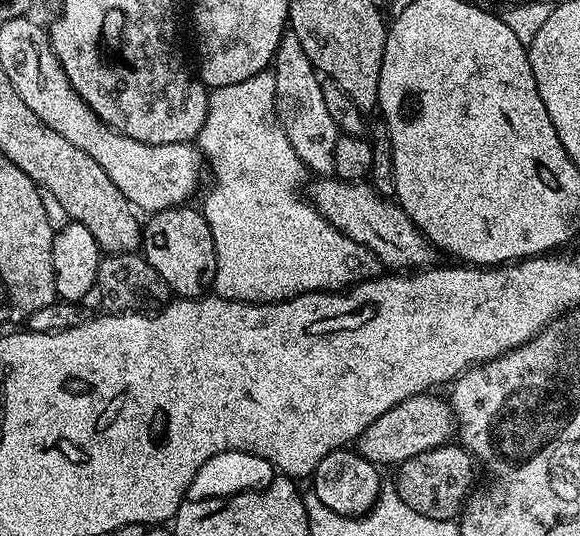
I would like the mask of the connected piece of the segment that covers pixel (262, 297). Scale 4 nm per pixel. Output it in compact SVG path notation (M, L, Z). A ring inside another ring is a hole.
M272 68L264 69L259 75L251 75L251 79L247 79L243 83L235 83L231 87L219 87L218 89L212 90L209 95L209 114L207 119L203 123L203 127L199 131L199 135L196 139L196 146L201 150L202 158L207 162L207 169L213 172L213 182L209 185L209 190L205 193L205 205L203 204L203 212L207 223L211 227L211 235L215 239L215 259L217 260L217 270L215 271L215 279L213 280L212 292L219 297L225 297L228 301L252 301L254 303L276 303L279 301L285 301L288 297L298 297L301 293L319 293L322 291L344 291L352 286L358 285L361 281L370 281L372 277L378 276L382 272L383 266L381 260L376 257L367 247L363 247L359 243L355 243L347 235L343 235L338 229L333 226L330 221L313 205L312 200L306 199L305 201L301 198L301 184L304 183L305 177L307 178L307 170L304 163L299 159L299 155L295 155L295 147L291 147L289 142L289 136L285 134L284 128L279 124L279 117L273 114L273 105L275 109L275 102L277 101L277 84L275 83L275 75L273 74Z

